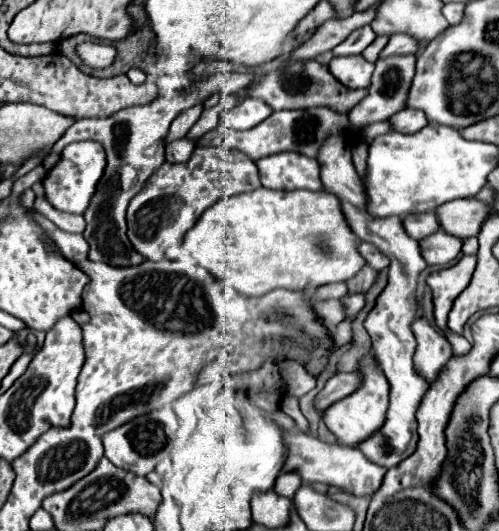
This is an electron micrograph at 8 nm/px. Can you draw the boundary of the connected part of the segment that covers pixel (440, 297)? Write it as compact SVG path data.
M464 254L454 266L442 268L438 272L432 272L428 276L428 286L434 292L434 316L436 326L444 332L448 322L448 312L452 310L452 304L456 296L470 284L470 278L476 268L476 256Z

